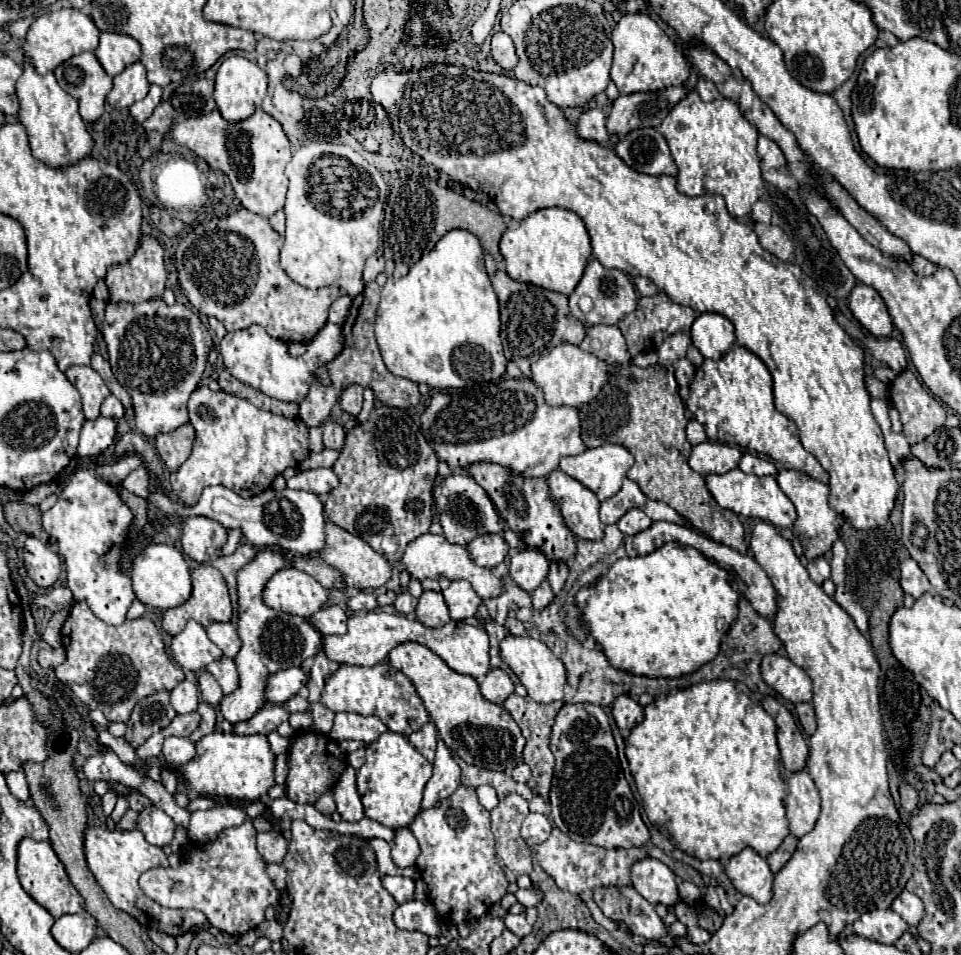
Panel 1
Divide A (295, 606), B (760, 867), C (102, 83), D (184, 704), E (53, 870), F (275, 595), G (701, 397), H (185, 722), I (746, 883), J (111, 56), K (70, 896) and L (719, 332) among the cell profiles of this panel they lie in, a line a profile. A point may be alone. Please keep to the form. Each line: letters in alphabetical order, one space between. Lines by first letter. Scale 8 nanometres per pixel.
A F
B I
C
D
E K
G
H
J
L

